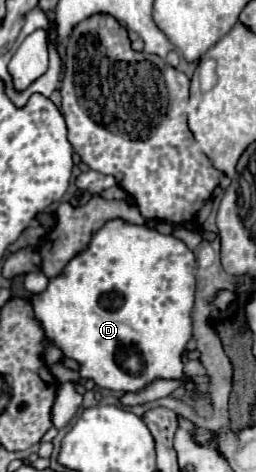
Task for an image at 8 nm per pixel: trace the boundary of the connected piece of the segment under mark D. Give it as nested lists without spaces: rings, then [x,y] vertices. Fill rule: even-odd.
[[[120,219],[116,221],[108,221],[108,225],[104,225],[90,241],[88,249],[84,253],[80,253],[78,257],[74,257],[68,267],[64,269],[62,275],[50,279],[50,285],[44,293],[34,295],[32,297],[32,305],[34,305],[34,313],[36,319],[42,323],[46,337],[64,351],[66,357],[74,359],[80,363],[80,375],[83,380],[94,379],[98,387],[104,389],[112,389],[112,391],[132,391],[138,393],[142,391],[148,383],[152,383],[154,379],[178,379],[184,377],[182,373],[182,353],[186,343],[190,341],[192,335],[192,319],[190,319],[190,311],[194,305],[194,265],[196,265],[196,257],[194,253],[174,235],[162,235],[154,229],[148,229],[144,225],[128,225]]]

